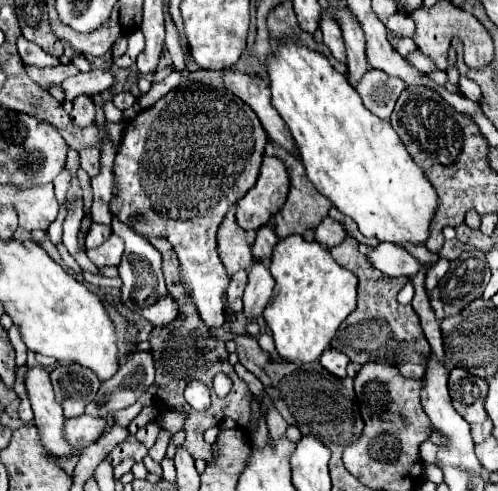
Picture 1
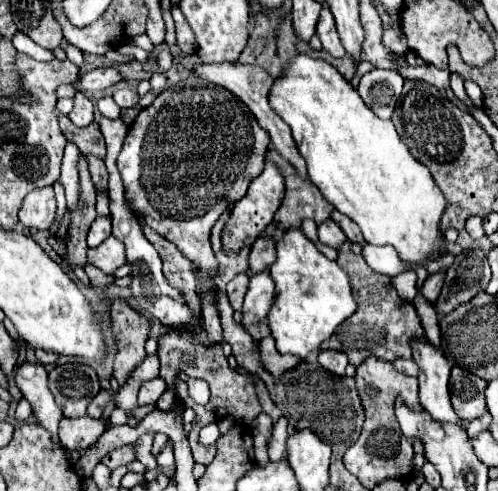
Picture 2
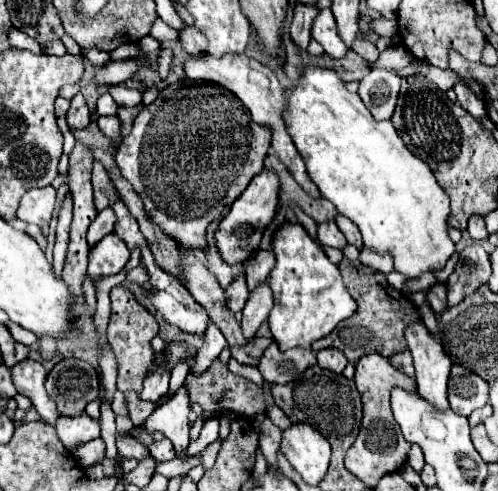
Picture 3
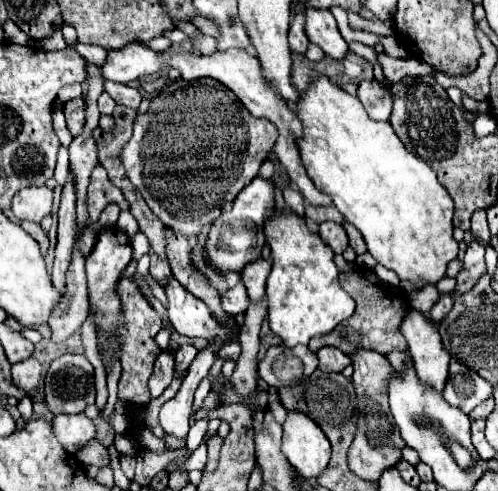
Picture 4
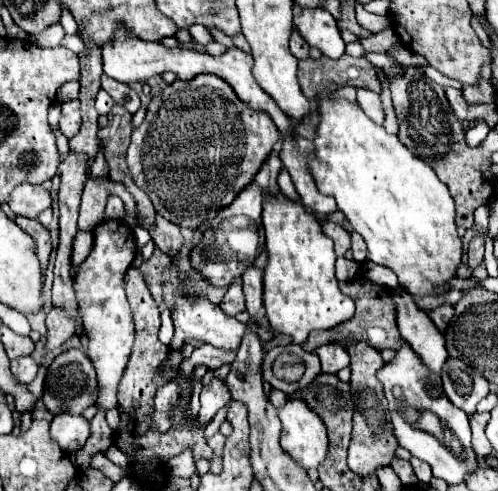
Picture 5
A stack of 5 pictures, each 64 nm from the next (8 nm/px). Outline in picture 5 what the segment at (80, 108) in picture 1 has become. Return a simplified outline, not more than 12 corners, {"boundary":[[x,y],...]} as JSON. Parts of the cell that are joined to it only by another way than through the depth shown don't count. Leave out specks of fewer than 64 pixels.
{"boundary":[[80,102],[62,104],[60,130],[66,138],[80,130]]}

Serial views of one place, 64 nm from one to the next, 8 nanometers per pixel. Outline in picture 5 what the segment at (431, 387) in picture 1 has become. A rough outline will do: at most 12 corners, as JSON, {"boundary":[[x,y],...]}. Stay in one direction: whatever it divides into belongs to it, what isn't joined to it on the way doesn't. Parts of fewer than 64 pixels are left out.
{"boundary":[[406,290],[394,296],[400,334],[430,372],[448,360],[442,332]]}

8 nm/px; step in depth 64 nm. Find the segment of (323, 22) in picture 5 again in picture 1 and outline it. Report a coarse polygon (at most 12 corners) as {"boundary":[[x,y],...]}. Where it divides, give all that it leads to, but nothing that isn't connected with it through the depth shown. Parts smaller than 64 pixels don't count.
{"boundary":[[322,16],[324,42],[338,62],[346,62],[340,26]]}

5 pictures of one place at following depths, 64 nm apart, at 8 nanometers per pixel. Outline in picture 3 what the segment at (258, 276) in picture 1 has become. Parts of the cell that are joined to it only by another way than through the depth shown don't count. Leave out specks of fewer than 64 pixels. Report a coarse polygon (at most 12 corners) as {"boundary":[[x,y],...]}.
{"boundary":[[268,280],[260,282],[242,310],[242,332],[254,338],[272,310]]}

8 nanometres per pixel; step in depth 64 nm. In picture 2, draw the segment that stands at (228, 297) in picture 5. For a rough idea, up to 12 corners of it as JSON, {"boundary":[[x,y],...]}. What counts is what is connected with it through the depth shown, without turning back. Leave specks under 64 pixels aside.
{"boundary":[[248,276],[228,282],[226,294],[234,310],[242,308]]}

